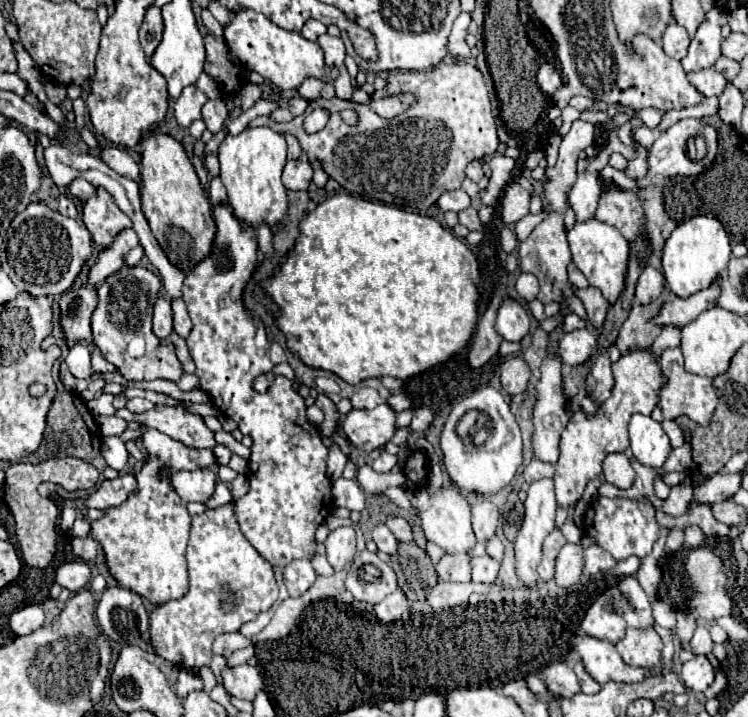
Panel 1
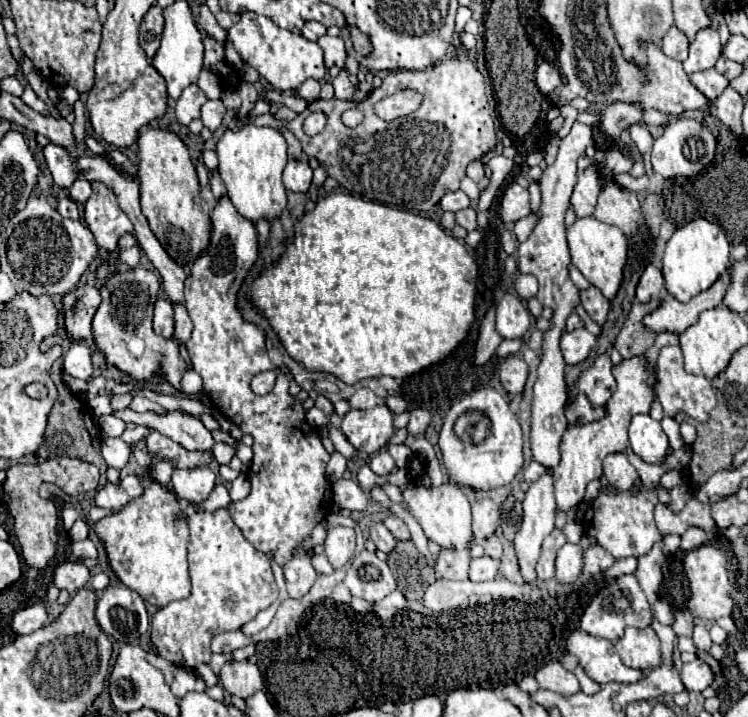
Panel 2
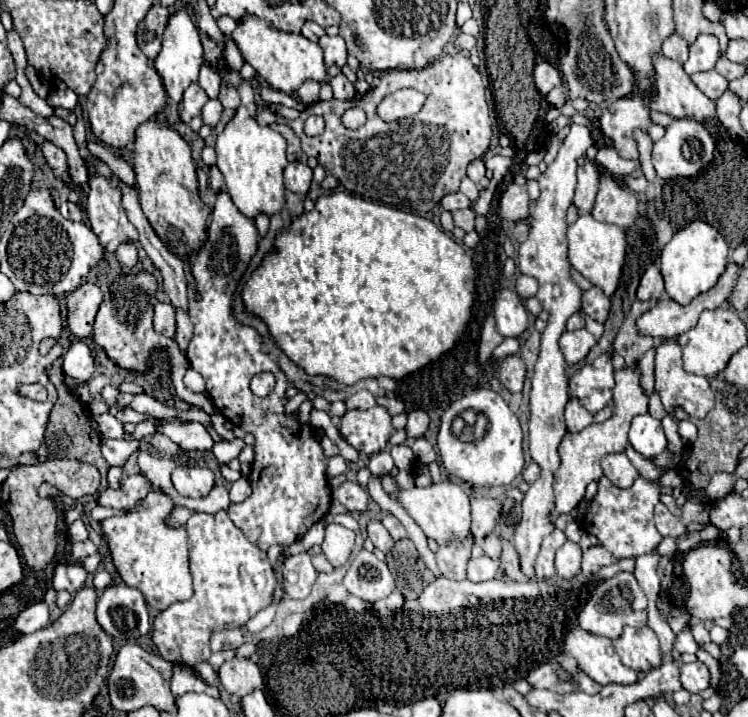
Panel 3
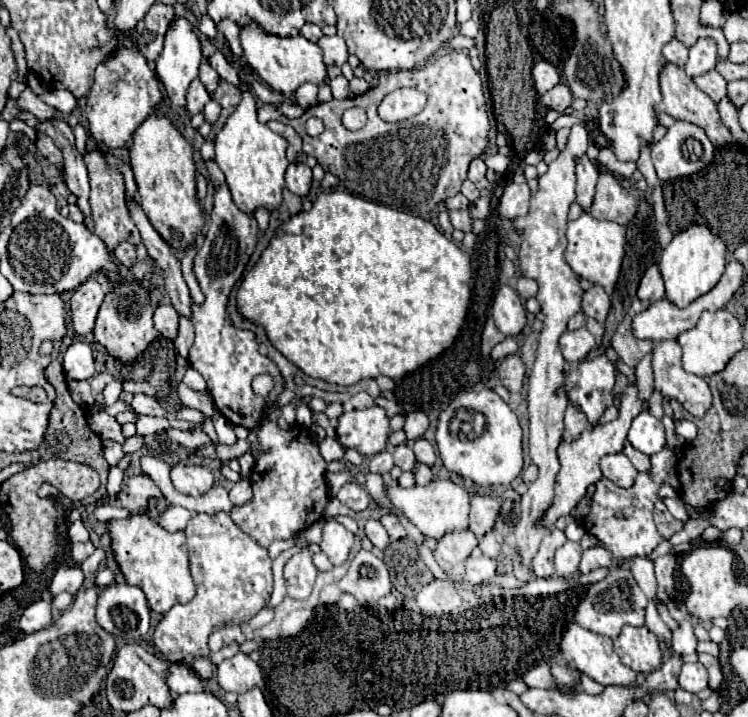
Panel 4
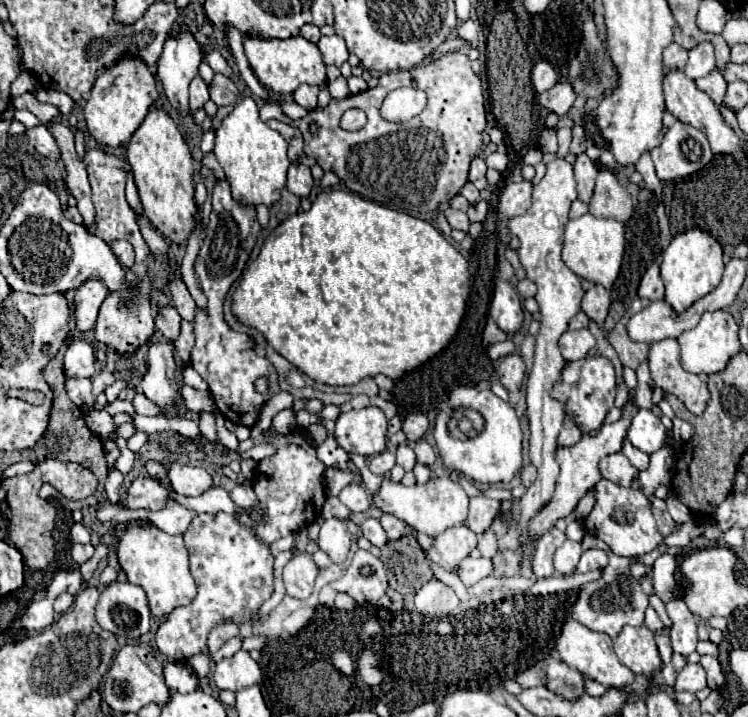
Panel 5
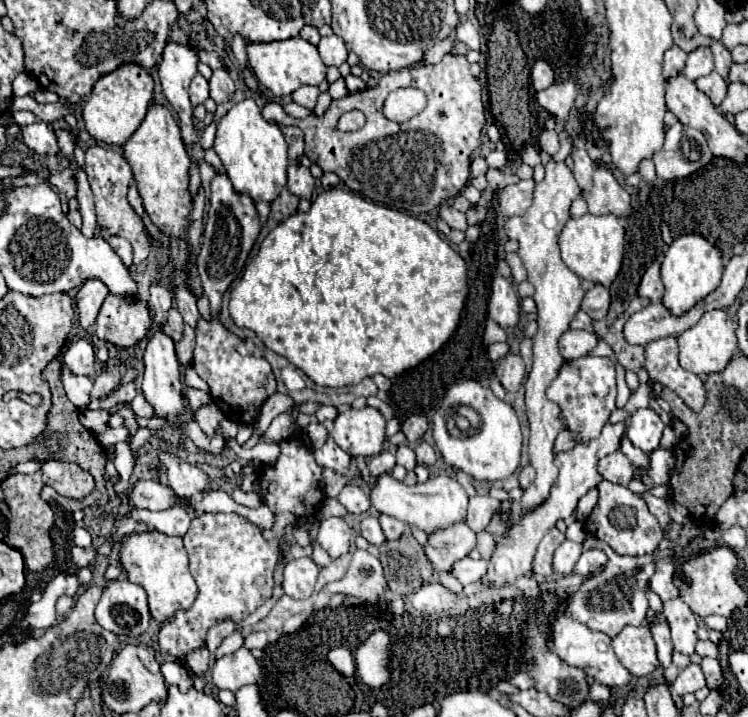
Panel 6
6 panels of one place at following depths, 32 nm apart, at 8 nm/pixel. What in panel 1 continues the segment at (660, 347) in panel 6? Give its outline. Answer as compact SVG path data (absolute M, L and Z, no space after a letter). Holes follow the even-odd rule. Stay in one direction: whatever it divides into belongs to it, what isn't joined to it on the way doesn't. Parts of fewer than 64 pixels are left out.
M666 348L660 356L660 366L662 366L662 372L668 378L668 384L660 392L660 408L662 408L664 418L666 420L676 420L678 416L688 416L696 424L708 426L710 418L712 418L712 412L716 410L716 404L718 404L718 396L714 392L712 380L706 378L706 376L688 374L684 370L684 358L682 358L680 348Z

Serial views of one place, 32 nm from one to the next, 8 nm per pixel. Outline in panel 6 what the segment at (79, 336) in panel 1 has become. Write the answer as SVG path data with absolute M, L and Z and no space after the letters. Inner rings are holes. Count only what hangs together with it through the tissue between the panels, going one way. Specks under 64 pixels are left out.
M86 280L76 294L76 310L78 310L78 326L88 330L94 326L98 310L108 296L108 288L100 280Z

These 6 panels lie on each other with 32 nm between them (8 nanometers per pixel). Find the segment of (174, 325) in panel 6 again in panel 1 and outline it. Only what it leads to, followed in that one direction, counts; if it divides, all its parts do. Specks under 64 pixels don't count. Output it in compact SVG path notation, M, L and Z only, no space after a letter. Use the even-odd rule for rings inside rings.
M158 298L154 304L152 330L158 338L166 338L172 332L172 308L166 298Z

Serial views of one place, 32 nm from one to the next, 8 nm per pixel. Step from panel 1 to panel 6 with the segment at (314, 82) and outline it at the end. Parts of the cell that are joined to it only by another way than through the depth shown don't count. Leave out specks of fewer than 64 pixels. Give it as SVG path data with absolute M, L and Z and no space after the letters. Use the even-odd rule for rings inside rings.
M300 86L294 94L292 94L292 100L300 106L306 106L310 110L314 110L316 106L316 98L318 98L320 90L316 86Z

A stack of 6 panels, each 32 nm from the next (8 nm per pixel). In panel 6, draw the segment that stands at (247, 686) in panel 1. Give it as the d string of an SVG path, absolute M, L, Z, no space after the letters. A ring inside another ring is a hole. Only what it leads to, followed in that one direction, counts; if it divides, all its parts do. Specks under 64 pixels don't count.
M244 646L230 656L216 660L212 668L212 682L220 690L240 690L246 684L254 684L260 678L260 666Z

